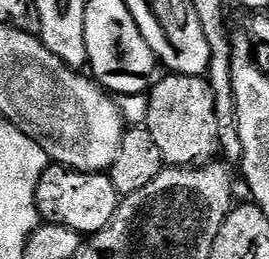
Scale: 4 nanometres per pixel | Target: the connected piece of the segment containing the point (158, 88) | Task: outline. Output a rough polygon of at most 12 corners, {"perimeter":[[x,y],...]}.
{"perimeter":[[166,73],[144,125],[163,164],[211,162],[216,103],[201,75]]}

